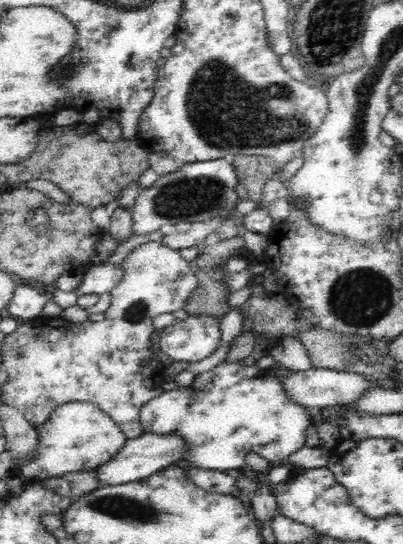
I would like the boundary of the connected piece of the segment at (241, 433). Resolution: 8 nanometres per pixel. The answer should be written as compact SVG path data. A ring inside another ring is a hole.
M221 361L208 372L199 374L184 388L164 391L152 398L140 410L140 422L144 433L178 433L190 443L192 452L184 458L202 470L242 470L245 458L253 452L269 460L273 465L286 461L306 444L306 432L310 426L311 411L304 405L292 401L286 385L271 370L260 369L258 364L239 361Z

